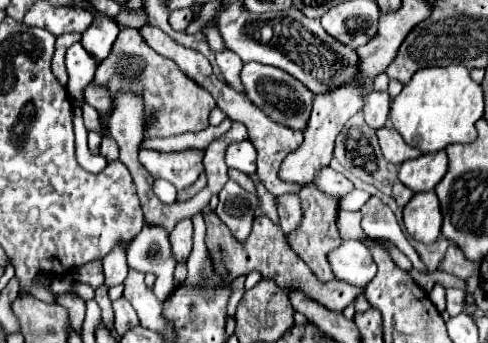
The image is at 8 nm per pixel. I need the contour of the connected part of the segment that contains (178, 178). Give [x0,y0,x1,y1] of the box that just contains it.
[139,149,203,189]

